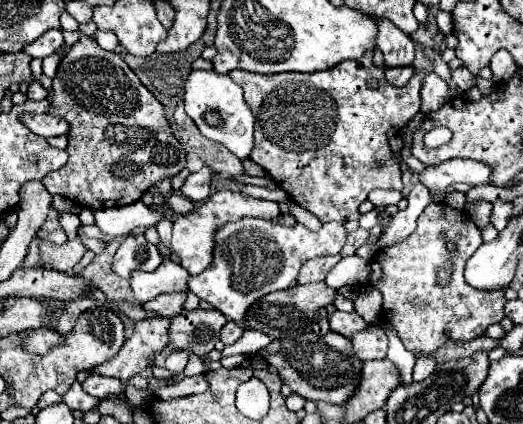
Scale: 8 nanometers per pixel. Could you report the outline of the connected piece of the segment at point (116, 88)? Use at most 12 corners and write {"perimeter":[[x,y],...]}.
{"perimeter":[[80,37],[52,81],[48,193],[136,203],[186,167],[162,103]]}

